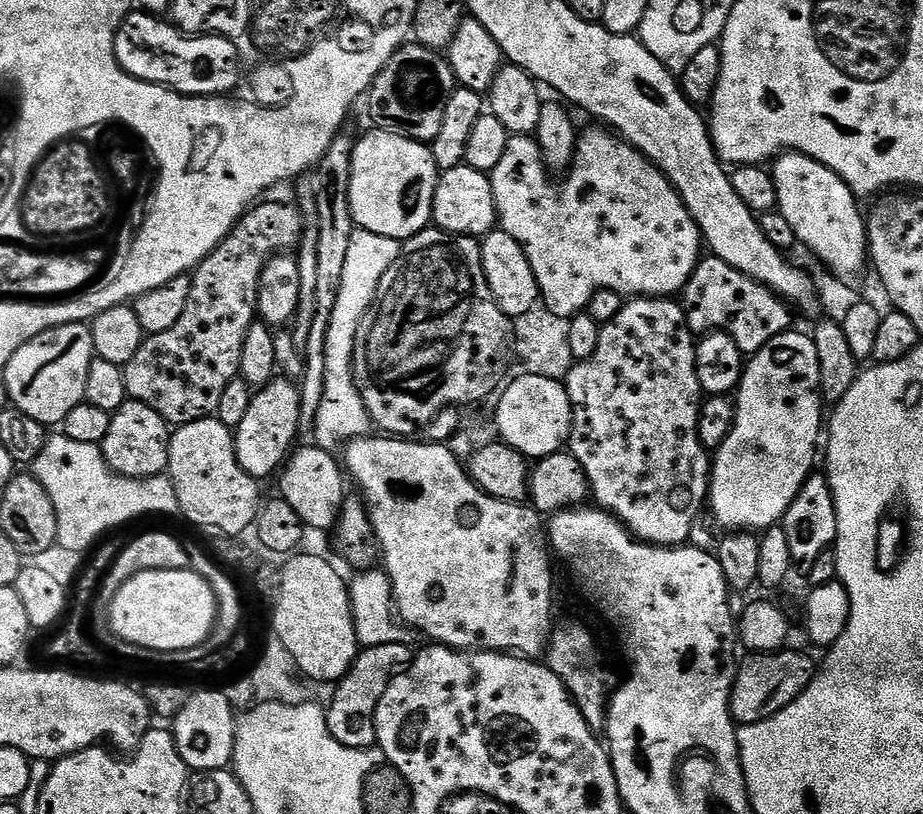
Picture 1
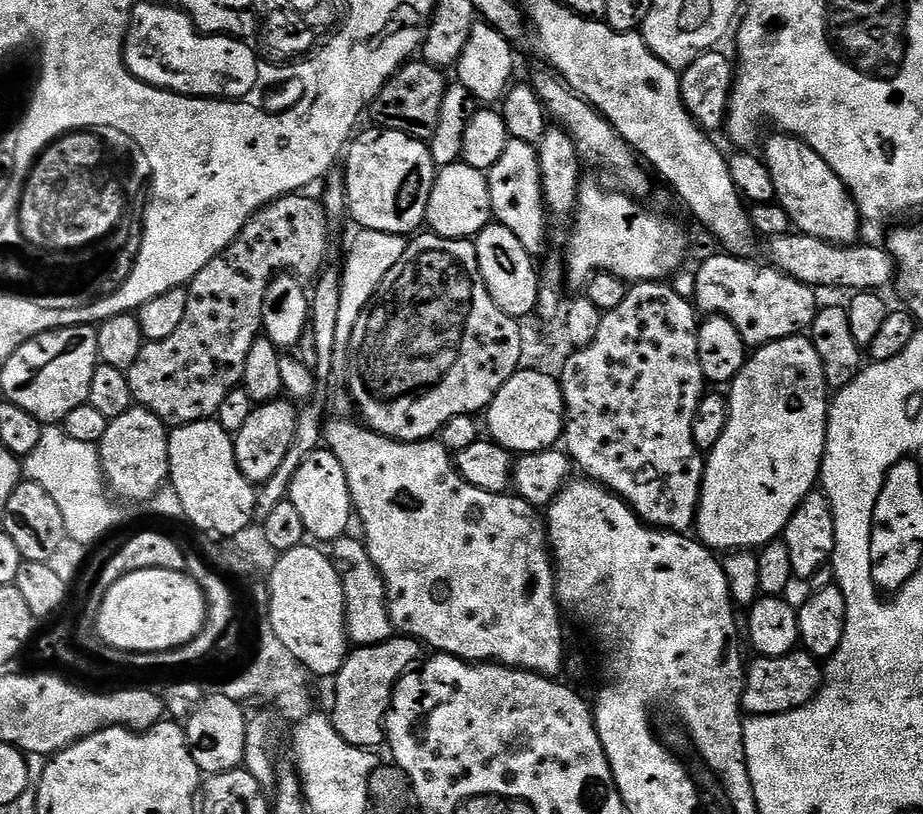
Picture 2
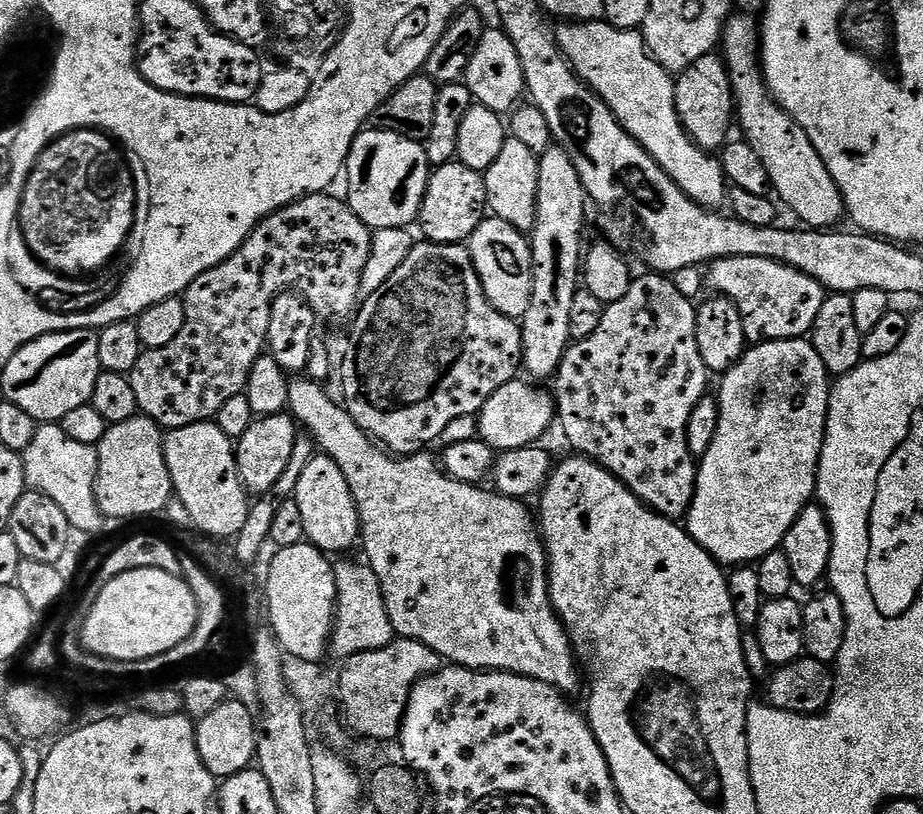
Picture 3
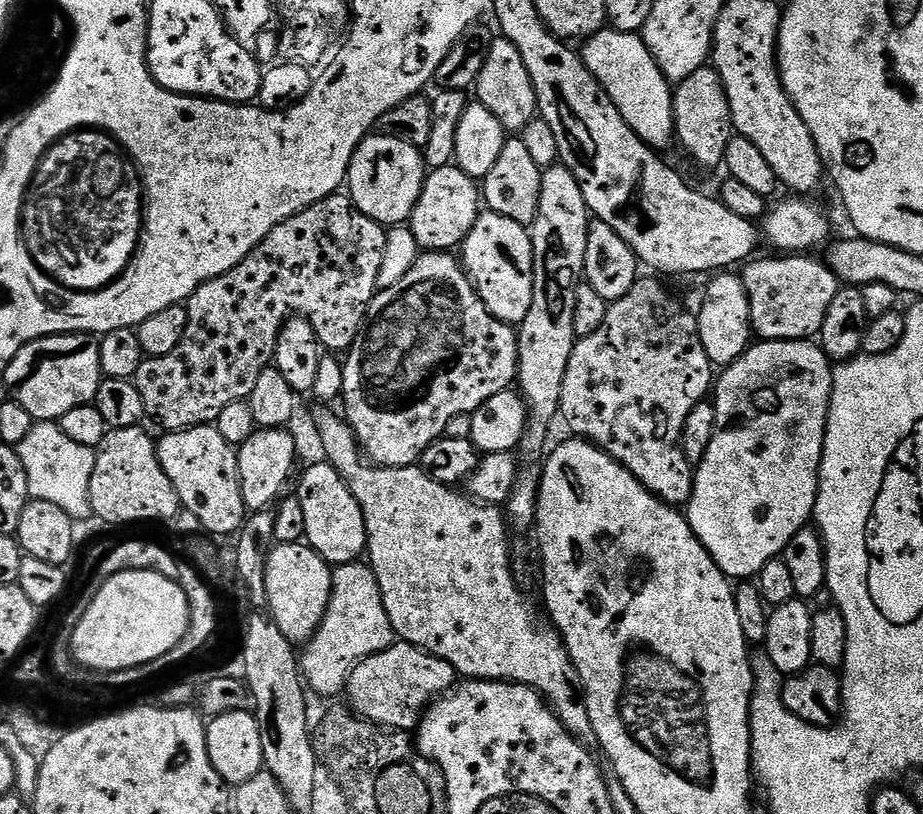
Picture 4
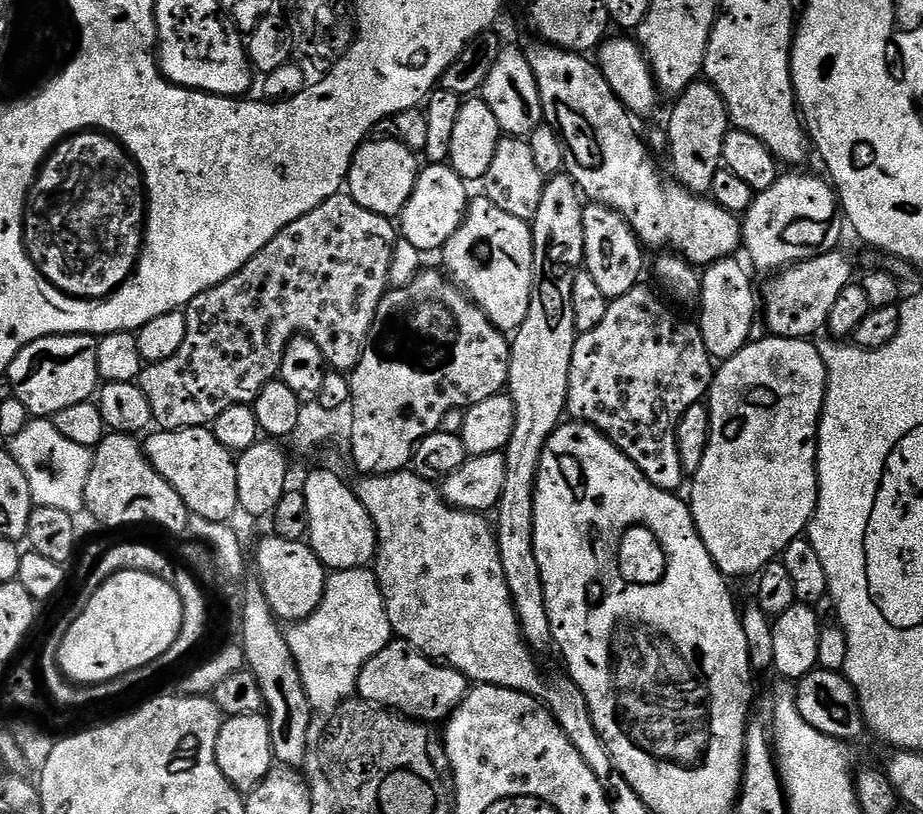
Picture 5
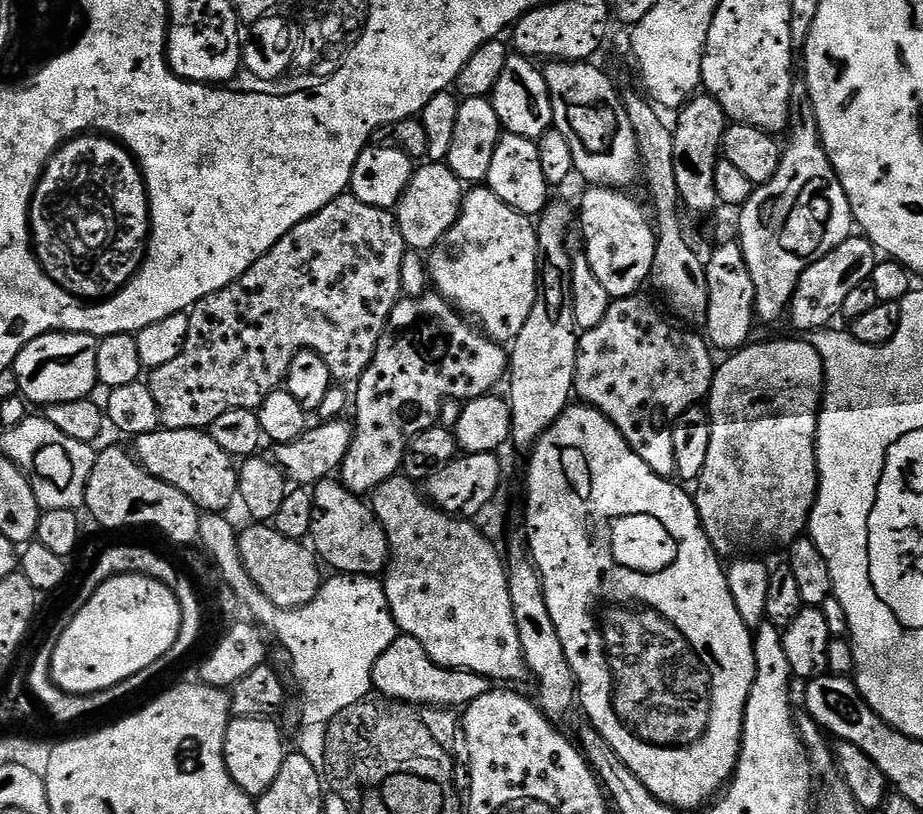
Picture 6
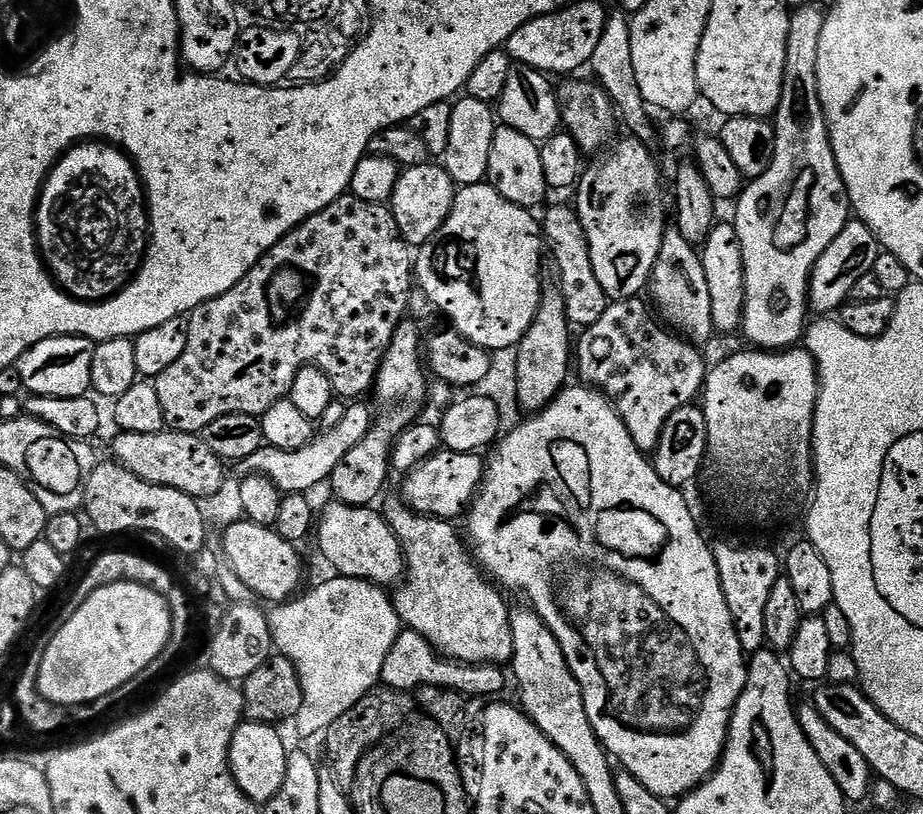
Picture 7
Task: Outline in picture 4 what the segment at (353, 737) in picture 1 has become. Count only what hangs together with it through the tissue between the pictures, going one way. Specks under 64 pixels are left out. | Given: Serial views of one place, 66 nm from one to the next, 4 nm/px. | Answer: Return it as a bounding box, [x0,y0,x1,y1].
[347,642,457,730]

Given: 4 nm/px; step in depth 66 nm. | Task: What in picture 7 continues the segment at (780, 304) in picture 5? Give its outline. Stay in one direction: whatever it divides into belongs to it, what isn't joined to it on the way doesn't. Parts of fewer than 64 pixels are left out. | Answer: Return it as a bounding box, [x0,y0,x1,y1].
[808,219,881,314]

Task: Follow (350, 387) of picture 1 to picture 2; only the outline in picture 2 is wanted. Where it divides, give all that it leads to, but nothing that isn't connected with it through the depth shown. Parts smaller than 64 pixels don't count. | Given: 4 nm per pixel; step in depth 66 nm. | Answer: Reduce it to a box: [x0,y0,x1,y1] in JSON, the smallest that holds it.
[336,228,408,350]

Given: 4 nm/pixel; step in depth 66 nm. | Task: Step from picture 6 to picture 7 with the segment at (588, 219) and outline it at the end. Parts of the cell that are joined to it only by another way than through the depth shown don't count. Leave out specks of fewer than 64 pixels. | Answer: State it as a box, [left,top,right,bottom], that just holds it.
[574,138,670,302]

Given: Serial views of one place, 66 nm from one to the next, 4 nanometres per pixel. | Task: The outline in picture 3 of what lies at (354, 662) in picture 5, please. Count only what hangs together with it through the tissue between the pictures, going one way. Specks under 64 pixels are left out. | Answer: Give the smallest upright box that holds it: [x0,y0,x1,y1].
[331,560,394,658]

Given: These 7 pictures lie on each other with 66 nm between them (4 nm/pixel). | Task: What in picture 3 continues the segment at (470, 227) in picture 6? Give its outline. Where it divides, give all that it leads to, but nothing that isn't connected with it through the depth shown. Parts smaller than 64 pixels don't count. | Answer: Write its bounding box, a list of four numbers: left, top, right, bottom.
[466,218,532,318]

